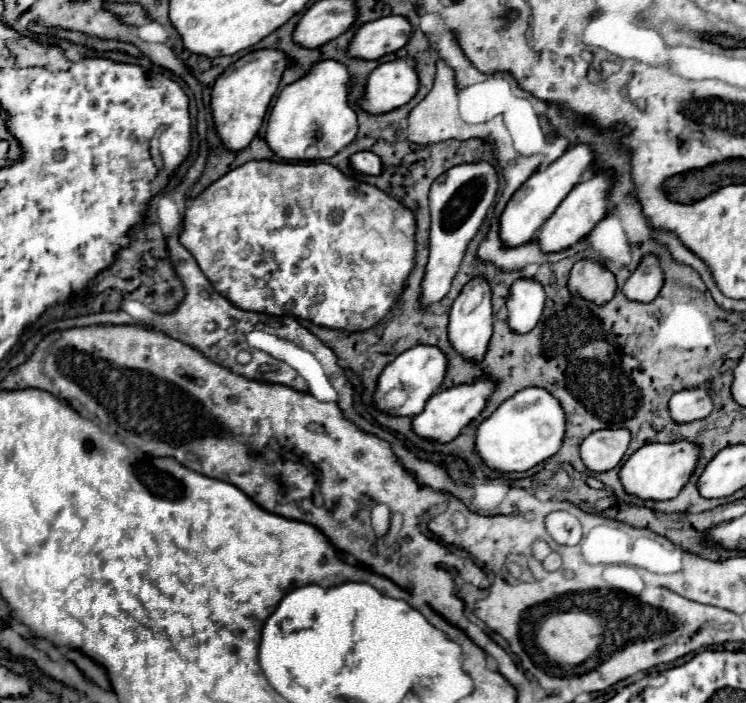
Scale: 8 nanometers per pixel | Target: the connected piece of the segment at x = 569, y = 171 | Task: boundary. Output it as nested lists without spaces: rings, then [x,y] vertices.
[[[575,144],[563,152],[561,158],[535,172],[509,200],[503,216],[501,216],[501,240],[505,246],[525,244],[535,236],[535,232],[543,226],[543,222],[557,210],[557,206],[565,200],[571,188],[581,180],[581,176],[591,168],[595,160],[595,152],[587,144]]]

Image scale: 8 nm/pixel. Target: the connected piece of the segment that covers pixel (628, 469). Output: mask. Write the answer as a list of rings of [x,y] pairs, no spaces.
[[[689,440],[681,442],[649,442],[639,448],[621,468],[619,478],[629,494],[635,494],[643,500],[669,500],[675,498],[681,488],[689,482],[697,468],[697,460],[701,456],[701,446]]]

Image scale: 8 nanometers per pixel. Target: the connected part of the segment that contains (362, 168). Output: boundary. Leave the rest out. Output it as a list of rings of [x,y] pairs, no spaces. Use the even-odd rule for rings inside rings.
[[[357,152],[351,156],[351,164],[361,174],[381,174],[383,162],[375,152]]]

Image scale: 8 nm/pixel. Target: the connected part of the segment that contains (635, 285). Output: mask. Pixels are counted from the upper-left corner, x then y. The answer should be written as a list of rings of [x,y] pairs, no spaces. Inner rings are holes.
[[[647,254],[641,258],[637,270],[629,276],[623,286],[623,292],[629,300],[651,302],[663,286],[663,268],[655,254]]]

